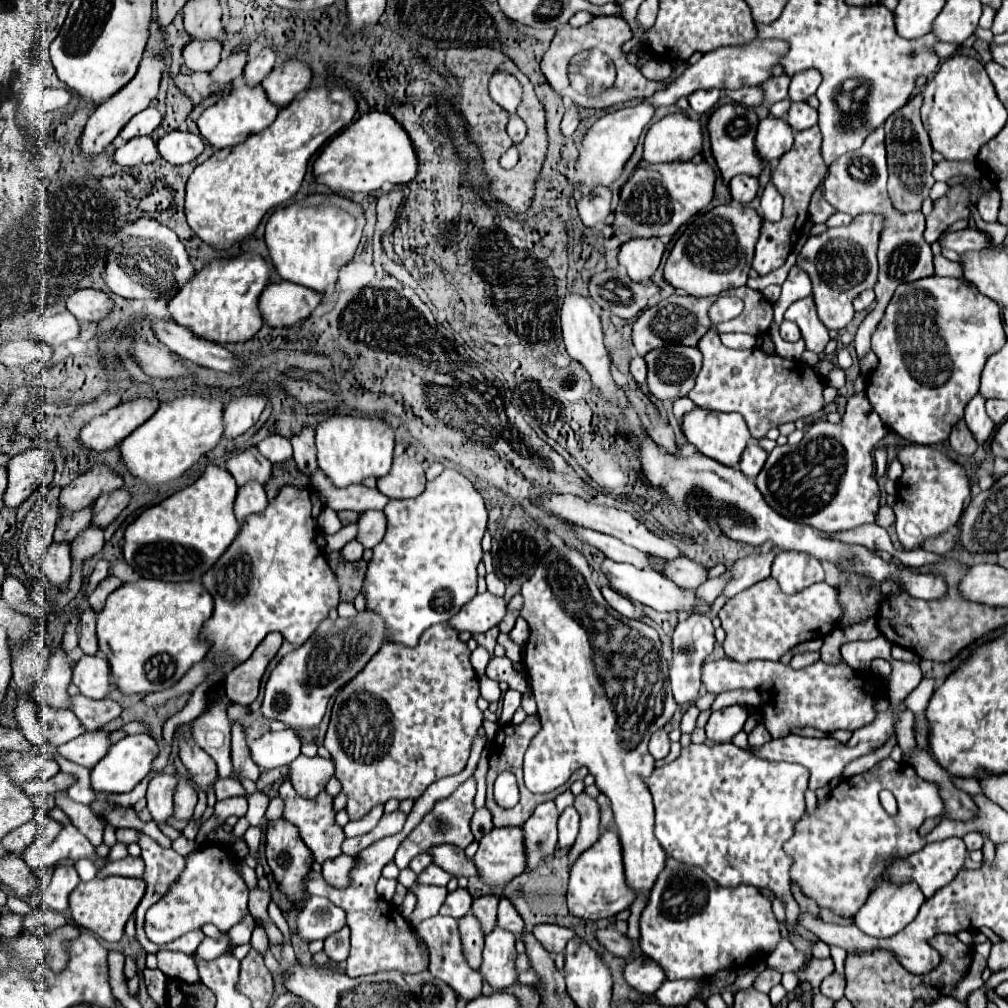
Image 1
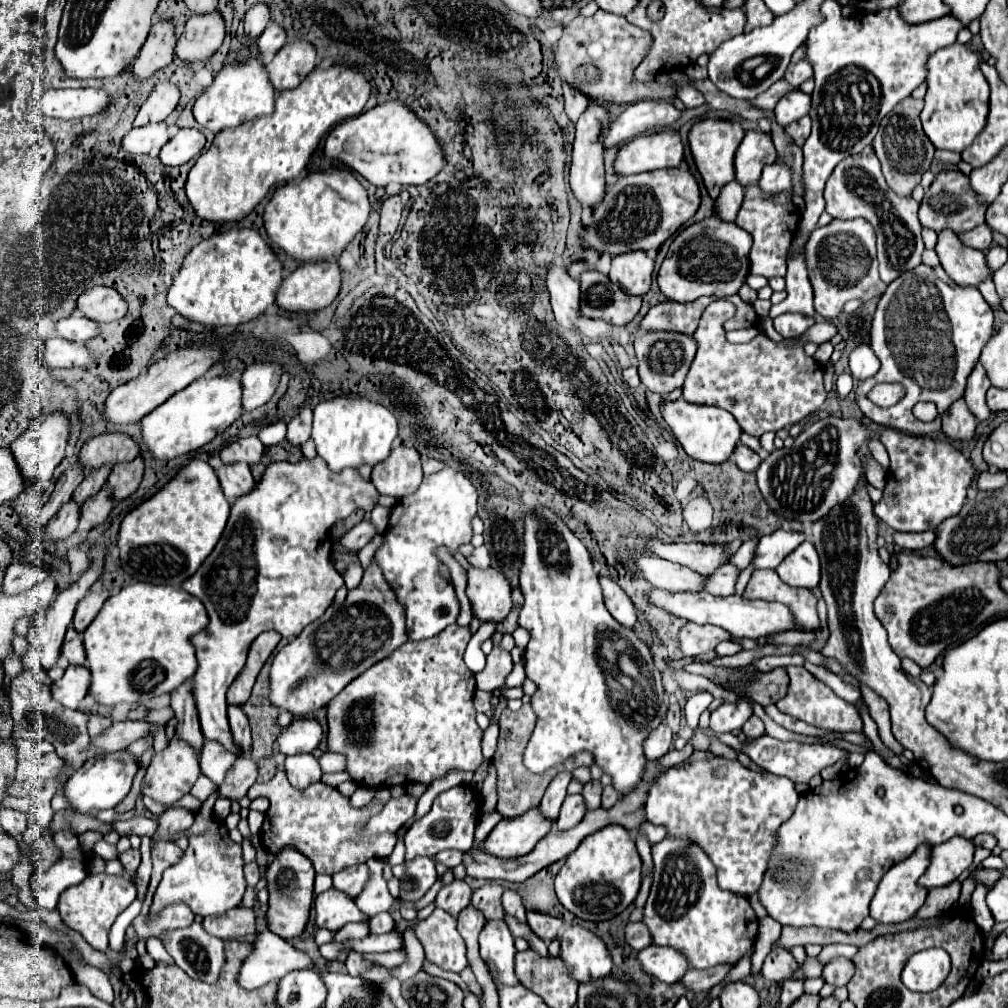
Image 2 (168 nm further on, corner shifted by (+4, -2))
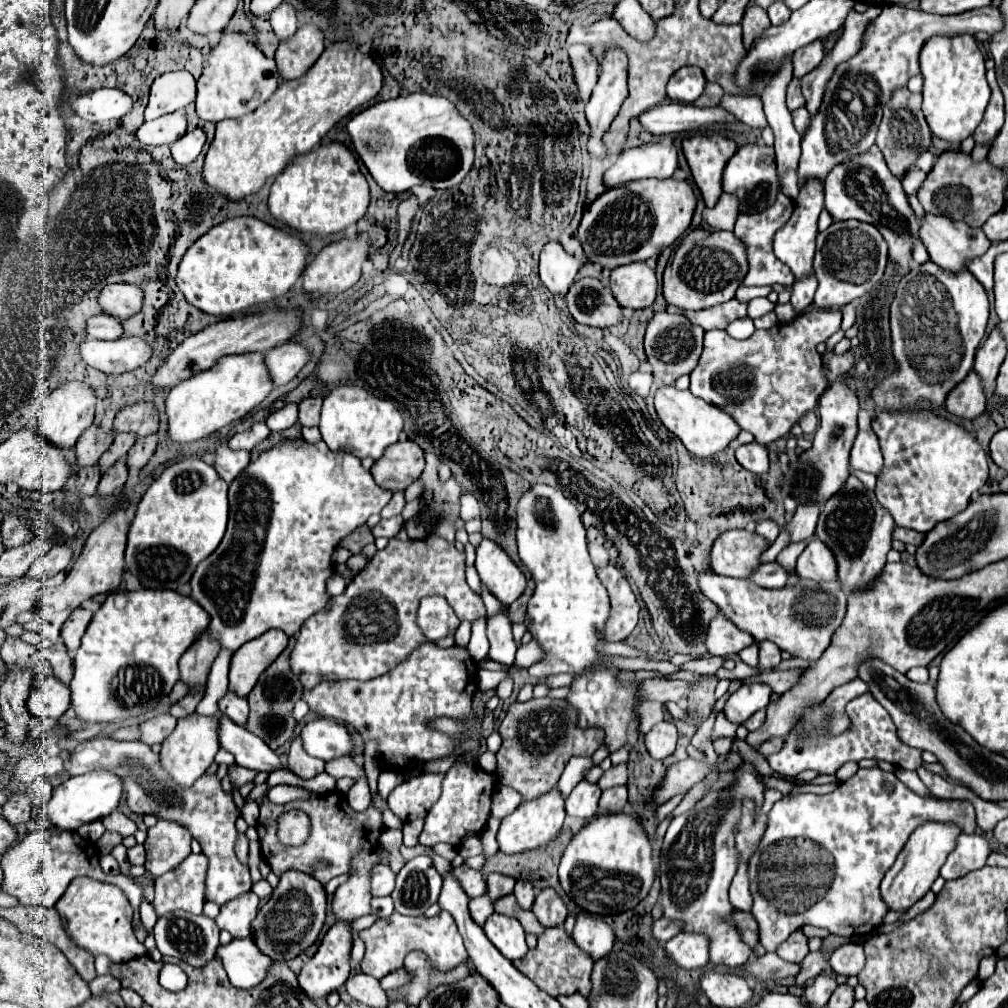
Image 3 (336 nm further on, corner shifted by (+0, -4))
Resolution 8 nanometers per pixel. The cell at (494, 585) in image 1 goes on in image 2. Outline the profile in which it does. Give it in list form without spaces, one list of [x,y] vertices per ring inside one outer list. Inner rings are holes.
[[[481,546],[481,548],[475,548],[473,550],[473,554],[467,558],[473,566],[477,566],[477,568],[481,568],[481,570],[487,570],[491,564],[489,564],[489,554],[487,554],[487,550]]]

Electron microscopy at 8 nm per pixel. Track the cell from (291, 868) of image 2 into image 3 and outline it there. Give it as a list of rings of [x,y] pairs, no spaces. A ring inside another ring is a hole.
[[[287,870],[279,886],[273,890],[271,898],[261,906],[253,926],[251,938],[255,938],[255,944],[263,954],[267,954],[275,962],[285,962],[301,952],[305,952],[311,944],[315,944],[327,916],[327,892],[323,890],[321,882],[315,882],[315,878],[297,872]]]

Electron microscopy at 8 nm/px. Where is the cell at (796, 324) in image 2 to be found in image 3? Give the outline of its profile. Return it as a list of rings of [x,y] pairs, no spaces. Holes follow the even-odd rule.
[[[811,274],[811,278],[795,280],[793,292],[791,292],[791,304],[797,310],[797,314],[805,312],[813,304],[813,294],[817,290],[817,278]]]

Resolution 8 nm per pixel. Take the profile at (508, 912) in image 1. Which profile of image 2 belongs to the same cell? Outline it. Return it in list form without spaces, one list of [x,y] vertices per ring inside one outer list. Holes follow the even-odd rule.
[[[513,890],[503,892],[503,910],[505,910],[505,914],[517,918],[519,922],[525,922],[525,908],[523,908],[521,896],[517,892],[513,892]]]

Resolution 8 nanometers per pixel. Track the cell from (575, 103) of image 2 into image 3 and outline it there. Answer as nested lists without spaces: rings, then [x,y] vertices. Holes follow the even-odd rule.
[[[587,44],[569,46],[569,58],[571,58],[573,72],[575,72],[577,94],[583,102],[587,102],[599,76],[599,62],[593,58],[591,48]]]

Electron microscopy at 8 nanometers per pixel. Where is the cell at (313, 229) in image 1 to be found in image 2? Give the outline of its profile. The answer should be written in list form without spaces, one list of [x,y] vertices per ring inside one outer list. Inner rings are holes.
[[[349,170],[315,172],[297,186],[281,186],[265,206],[263,222],[269,240],[301,262],[329,262],[341,254],[369,218],[367,190]]]

